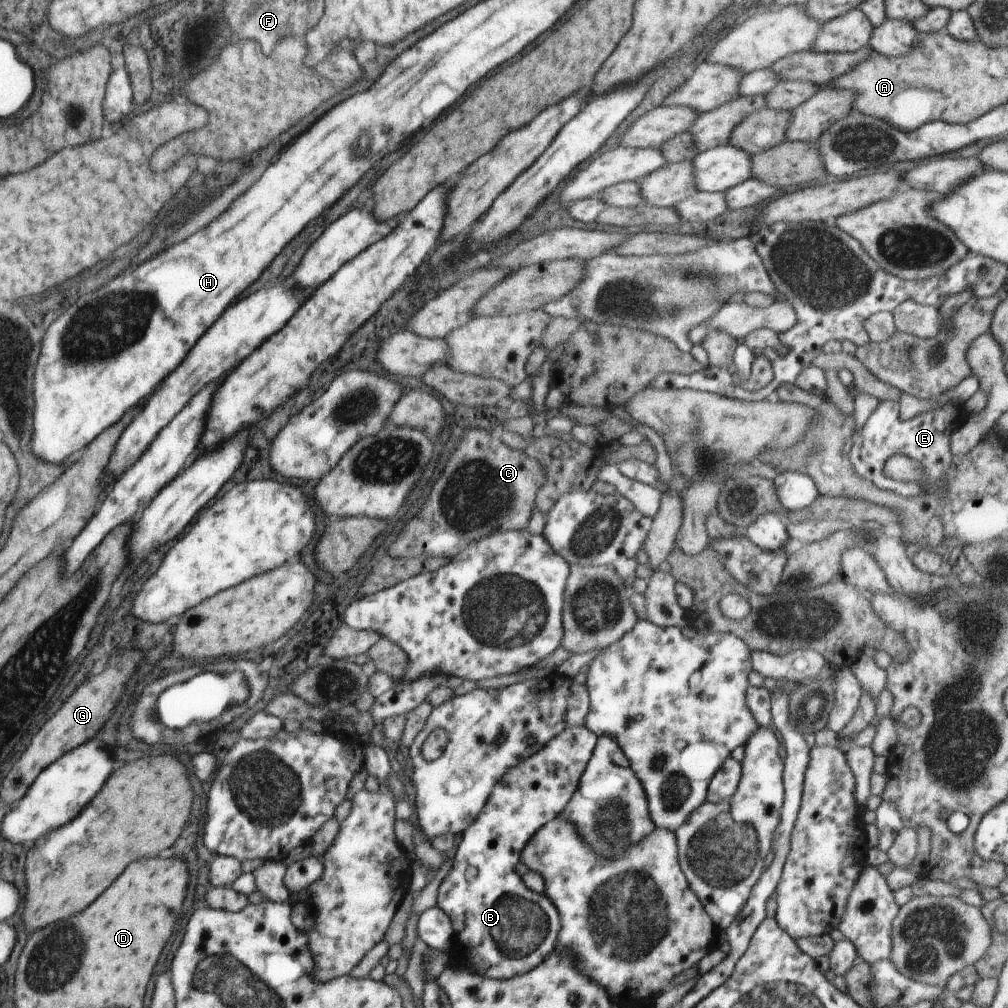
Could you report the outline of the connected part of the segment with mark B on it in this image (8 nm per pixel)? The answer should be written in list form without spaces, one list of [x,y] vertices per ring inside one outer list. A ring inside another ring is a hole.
[[[586,725],[581,727],[570,727],[564,729],[557,737],[548,741],[540,750],[537,750],[532,756],[525,758],[524,761],[520,761],[518,765],[508,769],[500,780],[496,782],[491,790],[488,800],[485,802],[484,808],[480,811],[480,814],[476,817],[476,820],[472,824],[468,825],[468,828],[462,833],[460,838],[460,844],[458,851],[454,856],[454,864],[450,869],[448,875],[442,880],[439,891],[437,894],[437,905],[450,917],[453,929],[455,932],[455,940],[457,944],[457,951],[453,954],[453,958],[458,962],[463,961],[465,965],[458,965],[455,968],[457,970],[464,970],[468,973],[478,975],[487,979],[513,979],[519,975],[526,974],[532,969],[536,970],[539,964],[542,964],[555,950],[557,936],[561,929],[561,920],[559,912],[554,903],[544,894],[536,893],[531,889],[528,889],[520,875],[516,873],[515,866],[522,860],[522,850],[527,845],[527,842],[531,840],[532,836],[542,828],[548,821],[558,817],[562,810],[566,808],[568,802],[572,798],[572,795],[576,792],[579,785],[580,777],[585,771],[586,765],[592,756],[594,747],[597,743],[597,734],[594,734],[591,730],[586,728]]]

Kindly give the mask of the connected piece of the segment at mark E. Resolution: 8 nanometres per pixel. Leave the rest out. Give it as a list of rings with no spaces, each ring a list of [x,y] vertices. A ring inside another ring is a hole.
[[[880,401],[878,408],[871,414],[862,429],[853,432],[853,445],[849,454],[856,474],[867,482],[873,482],[879,489],[895,492],[905,497],[924,494],[936,481],[943,479],[951,468],[950,439],[952,433],[963,422],[968,412],[964,412],[964,403],[953,403],[916,416],[914,419],[900,422],[898,419],[899,403]],[[902,455],[917,461],[923,468],[922,483],[895,483],[893,478],[884,474],[887,459]],[[924,486],[924,488],[922,488]]]

